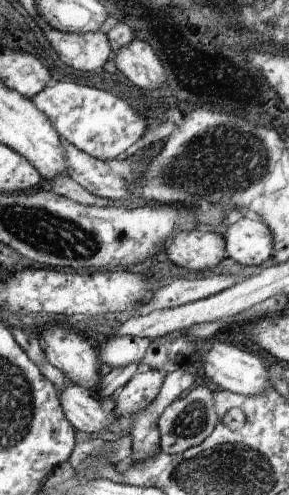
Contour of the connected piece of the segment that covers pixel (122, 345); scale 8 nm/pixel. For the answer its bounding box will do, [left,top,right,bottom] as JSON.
[97,334,151,369]

